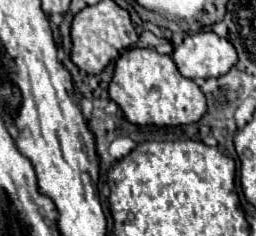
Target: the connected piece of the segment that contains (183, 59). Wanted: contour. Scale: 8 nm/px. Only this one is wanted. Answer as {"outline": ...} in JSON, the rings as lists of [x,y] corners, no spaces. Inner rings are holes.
{"outline":[[[215,32],[187,36],[173,52],[173,60],[185,78],[211,78],[227,74],[237,64],[237,52],[231,42]]]}

